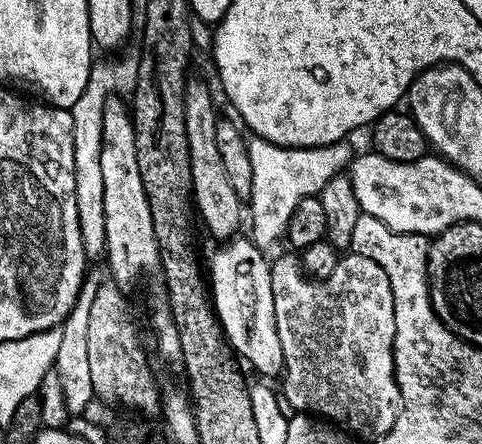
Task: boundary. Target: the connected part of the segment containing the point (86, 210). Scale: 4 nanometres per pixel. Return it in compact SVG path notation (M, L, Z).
M128 52L117 60L100 60L93 63L90 78L86 82L86 90L82 90L82 98L74 102L70 109L72 114L72 133L74 134L74 194L78 202L78 226L82 230L82 246L89 258L105 255L106 242L106 210L102 187L102 140L104 138L104 107L117 94L131 93L136 86L140 73L141 57Z

